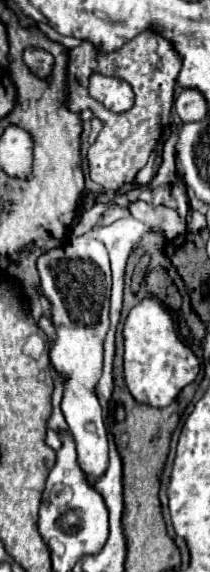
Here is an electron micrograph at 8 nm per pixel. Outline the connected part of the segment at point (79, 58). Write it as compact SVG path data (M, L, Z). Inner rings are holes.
M145 30L133 40L125 42L119 50L113 52L101 52L95 44L89 44L89 40L83 40L77 48L69 50L69 68L67 68L67 82L69 82L69 98L67 106L73 112L79 112L79 108L89 108L97 118L103 120L103 130L99 132L99 138L89 148L87 160L91 170L91 180L95 184L101 184L103 188L117 190L123 184L131 182L135 174L147 164L149 154L157 146L159 138L163 136L163 130L171 122L171 106L175 98L175 86L177 76L181 70L181 54L173 48L171 40L165 40L157 30ZM93 72L101 72L101 76L117 76L119 80L125 80L135 94L135 104L129 112L109 112L103 104L97 104L89 96L89 76Z

